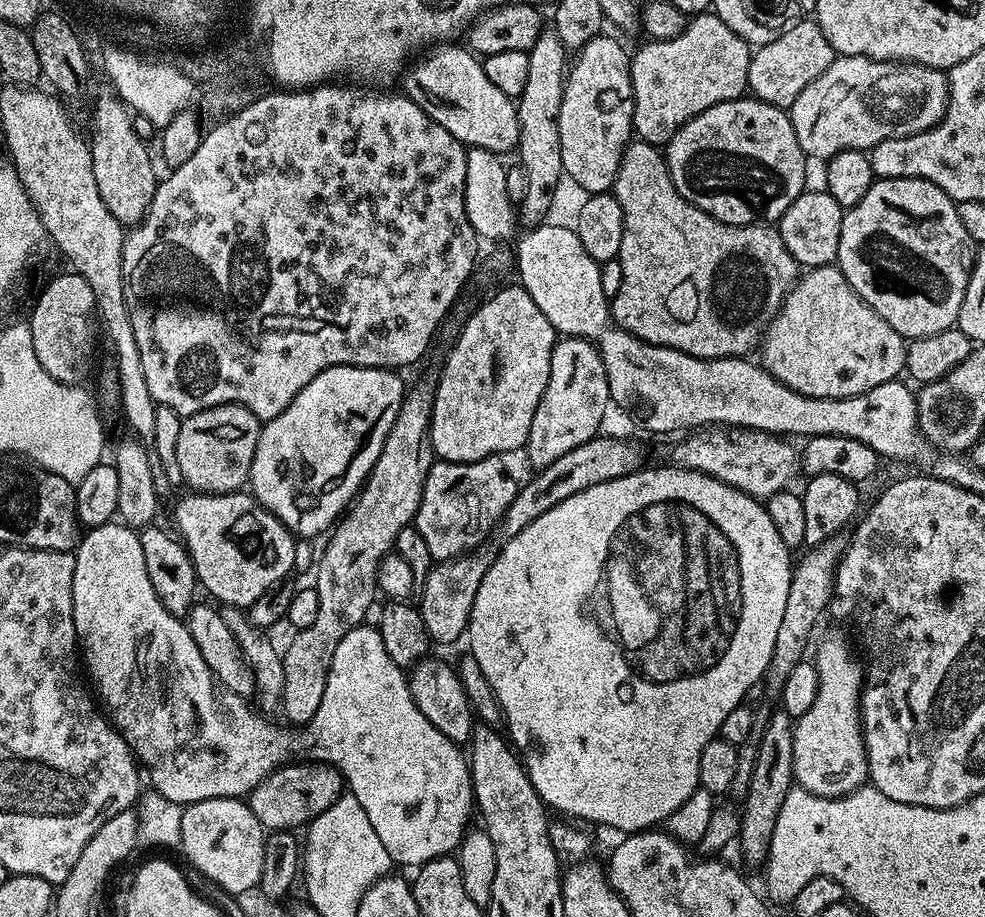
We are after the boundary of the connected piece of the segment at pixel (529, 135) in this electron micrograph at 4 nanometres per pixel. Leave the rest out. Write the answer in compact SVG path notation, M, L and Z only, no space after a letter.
M554 30L541 32L538 42L528 51L530 67L526 77L526 87L515 101L520 127L519 167L524 169L528 179L526 196L522 205L522 216L528 222L540 222L552 208L552 199L556 196L556 187L564 176L562 166L562 141L558 138L558 110L562 110L562 94L564 93L564 78L569 55L564 43Z

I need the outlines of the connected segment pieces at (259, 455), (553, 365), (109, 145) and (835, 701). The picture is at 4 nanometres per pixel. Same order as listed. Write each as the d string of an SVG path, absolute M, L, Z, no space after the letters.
M349 364L327 368L298 390L294 402L278 418L261 427L247 487L250 495L278 517L289 532L300 538L327 533L356 499L374 462L378 462L378 454L382 454L386 434L390 434L390 426L394 426L405 397L406 384L396 376L399 375L395 371L386 368L359 368Z
M577 336L557 339L550 354L550 378L538 402L538 410L534 410L534 422L530 422L526 453L533 469L550 466L550 462L558 462L562 454L570 454L570 450L593 440L601 431L600 423L610 409L611 399L606 366L595 344Z
M115 91L100 92L92 104L92 138L90 147L93 158L94 177L103 202L110 214L123 226L139 224L144 211L156 193L158 175L152 165L149 145L134 132L133 113L123 104Z
M832 632L816 648L814 655L818 690L814 706L795 721L794 780L815 796L847 796L868 780L868 759L860 723L860 694L864 690L865 669L852 657L848 640Z

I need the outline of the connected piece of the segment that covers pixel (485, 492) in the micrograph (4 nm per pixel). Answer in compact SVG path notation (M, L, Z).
M487 456L485 460L465 464L442 459L433 463L430 474L426 474L422 502L414 521L418 534L426 538L433 561L454 559L472 551L506 514L506 506L516 497L518 480L504 469L504 462L499 456Z

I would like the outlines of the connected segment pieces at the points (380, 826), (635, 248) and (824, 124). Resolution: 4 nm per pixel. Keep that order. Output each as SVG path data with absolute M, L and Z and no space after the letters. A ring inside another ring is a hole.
M109 522L97 528L87 529L79 537L74 549L74 555L76 557L74 562L74 590L72 591L74 626L76 627L78 648L82 653L87 675L90 680L90 675L92 675L93 681L91 680L91 683L94 685L95 695L99 697L102 704L102 699L104 699L105 705L103 704L103 707L106 709L111 723L115 725L129 748L132 749L132 754L142 765L147 779L148 776L152 779L151 787L155 791L164 795L170 801L183 806L193 804L199 800L218 798L219 796L244 798L254 790L254 786L258 786L260 780L264 780L270 773L275 772L289 758L311 758L313 761L322 764L331 764L333 768L340 771L347 791L354 798L358 798L358 802L362 802L362 810L366 810L366 818L370 818L370 826L374 826L378 838L382 841L382 846L386 846L386 854L390 854L393 865L413 864L413 866L419 866L439 856L455 853L456 849L460 847L461 838L470 828L468 819L474 816L472 774L468 771L468 761L461 745L456 744L450 738L446 738L446 734L442 734L442 730L430 726L430 722L426 722L426 718L418 710L418 706L410 694L405 669L398 667L390 659L390 654L386 654L386 646L382 646L382 634L379 627L372 626L372 628L368 628L369 626L361 626L355 628L350 630L350 634L346 634L346 638L342 638L342 642L338 642L338 650L334 650L334 662L330 662L330 674L326 678L326 694L322 694L318 714L314 714L314 718L301 731L304 732L301 736L284 741L284 732L278 725L262 720L266 718L263 718L253 708L252 704L251 706L248 705L249 701L245 697L231 692L212 673L210 666L206 666L206 658L202 658L198 646L194 646L194 638L190 638L187 623L181 617L170 614L170 610L166 610L166 606L162 606L162 602L158 602L158 594L154 594L154 586L150 586L150 574L146 574L146 558L142 558L142 542L133 529L129 528L127 524L119 522Z
M633 139L627 150L622 154L622 162L618 166L616 180L612 183L611 191L616 197L618 206L622 206L624 229L622 230L622 246L618 257L622 266L622 286L618 286L618 294L611 297L612 320L618 328L634 334L640 340L645 340L658 346L673 348L703 360L721 360L724 356L744 358L749 355L752 347L757 347L758 341L765 335L766 329L780 311L788 291L798 279L798 265L790 250L786 250L786 242L782 242L779 231L764 222L745 222L743 224L723 224L706 214L701 208L696 208L674 186L668 173L668 162L665 153L657 145L647 144L645 140Z
M837 55L832 64L826 66L826 70L822 70L822 74L818 74L818 78L814 78L814 82L810 82L810 86L806 86L806 90L802 90L802 94L798 94L798 98L794 98L790 115L794 126L794 134L798 134L798 146L802 146L805 157L811 158L813 161L827 162L834 154L842 154L846 150L854 150L855 148L870 150L874 146L878 146L878 142L886 142L890 138L906 138L930 130L944 117L947 109L948 78L939 68L927 68L921 64L902 64L891 60L871 60L865 56Z

